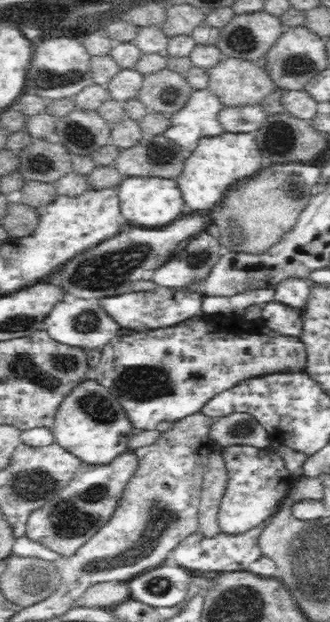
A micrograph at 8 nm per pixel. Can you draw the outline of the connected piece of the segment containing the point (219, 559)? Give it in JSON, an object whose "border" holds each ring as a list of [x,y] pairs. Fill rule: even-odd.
{"border":[[[270,515],[260,525],[241,533],[240,535],[228,535],[220,532],[216,537],[204,538],[201,533],[196,533],[182,540],[168,555],[169,561],[186,567],[190,571],[242,571],[247,570],[251,563],[258,561],[263,555],[259,544],[262,528],[274,521],[274,515]]]}

